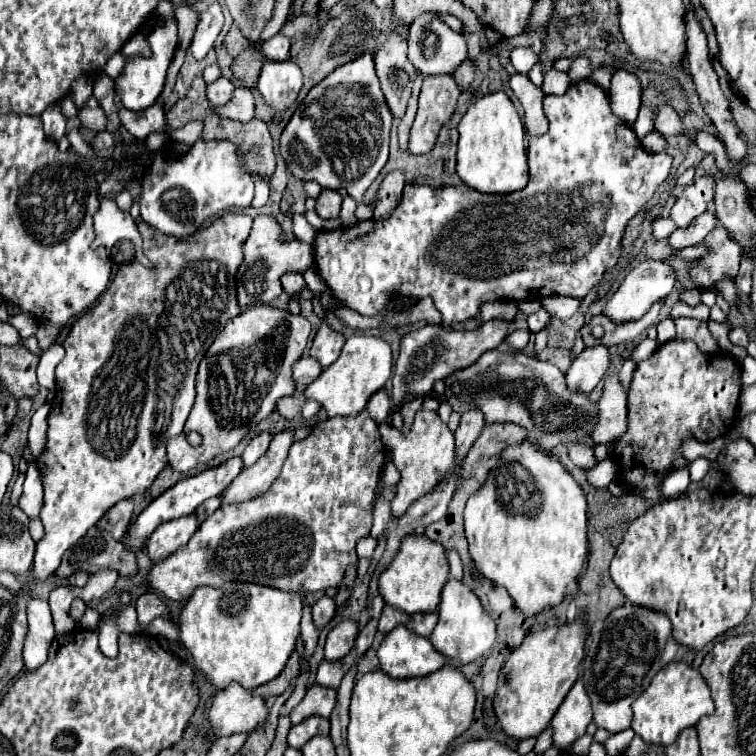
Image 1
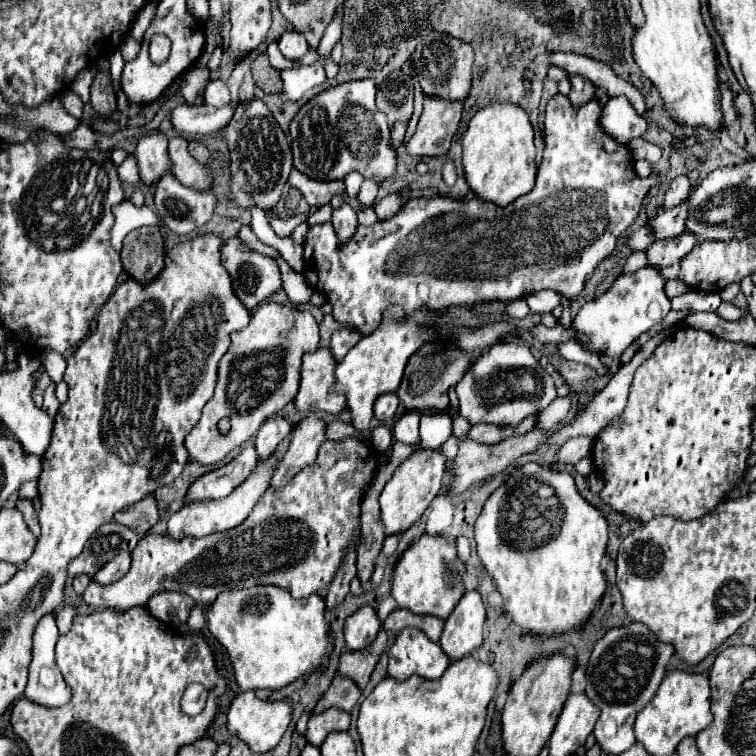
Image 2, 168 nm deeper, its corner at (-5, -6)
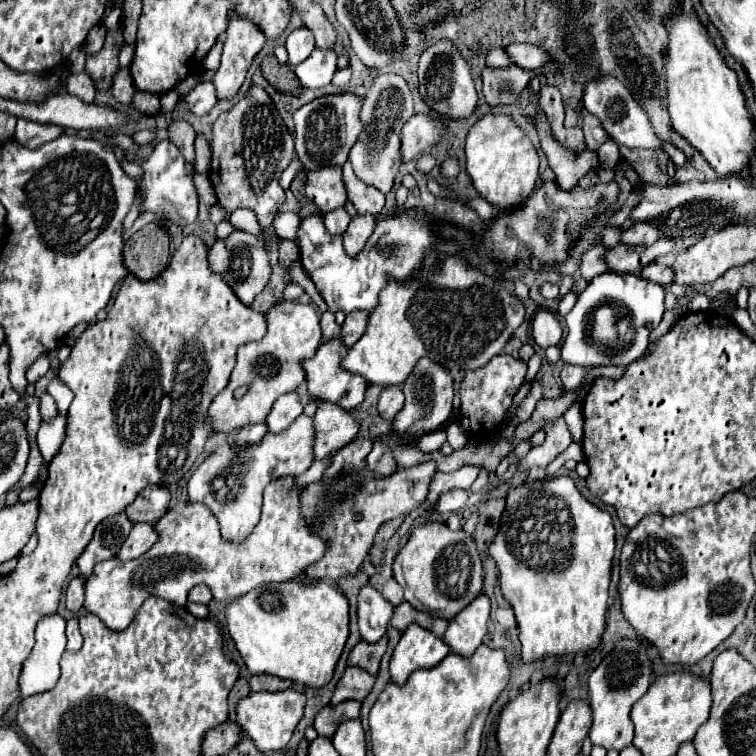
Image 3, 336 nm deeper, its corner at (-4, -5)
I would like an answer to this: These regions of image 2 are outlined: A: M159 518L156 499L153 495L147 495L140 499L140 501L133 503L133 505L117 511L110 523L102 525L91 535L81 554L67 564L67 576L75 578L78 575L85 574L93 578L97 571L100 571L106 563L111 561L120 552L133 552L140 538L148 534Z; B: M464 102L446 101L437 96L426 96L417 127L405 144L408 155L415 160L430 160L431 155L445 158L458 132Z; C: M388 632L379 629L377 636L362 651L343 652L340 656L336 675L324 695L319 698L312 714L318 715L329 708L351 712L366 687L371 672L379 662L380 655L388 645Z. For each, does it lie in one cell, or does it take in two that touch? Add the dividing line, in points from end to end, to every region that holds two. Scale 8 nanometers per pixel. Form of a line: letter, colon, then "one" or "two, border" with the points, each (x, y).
A: two, border (112, 521), (119, 522), (130, 528), (140, 537)
B: one
C: two, border (336, 674), (347, 676), (360, 690)

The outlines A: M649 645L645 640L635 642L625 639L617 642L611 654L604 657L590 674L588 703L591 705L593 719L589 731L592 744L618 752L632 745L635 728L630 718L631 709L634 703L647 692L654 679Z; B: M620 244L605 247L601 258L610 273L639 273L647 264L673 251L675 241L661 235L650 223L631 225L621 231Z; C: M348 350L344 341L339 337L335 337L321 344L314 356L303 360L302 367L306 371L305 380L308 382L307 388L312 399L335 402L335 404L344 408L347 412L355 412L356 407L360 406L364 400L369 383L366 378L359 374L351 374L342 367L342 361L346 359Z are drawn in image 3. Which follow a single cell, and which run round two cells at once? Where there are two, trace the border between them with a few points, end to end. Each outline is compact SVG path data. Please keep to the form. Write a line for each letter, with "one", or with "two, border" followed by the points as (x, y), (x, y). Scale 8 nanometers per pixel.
A: one
B: two, border (661, 237), (651, 244), (645, 245), (620, 243)
C: one

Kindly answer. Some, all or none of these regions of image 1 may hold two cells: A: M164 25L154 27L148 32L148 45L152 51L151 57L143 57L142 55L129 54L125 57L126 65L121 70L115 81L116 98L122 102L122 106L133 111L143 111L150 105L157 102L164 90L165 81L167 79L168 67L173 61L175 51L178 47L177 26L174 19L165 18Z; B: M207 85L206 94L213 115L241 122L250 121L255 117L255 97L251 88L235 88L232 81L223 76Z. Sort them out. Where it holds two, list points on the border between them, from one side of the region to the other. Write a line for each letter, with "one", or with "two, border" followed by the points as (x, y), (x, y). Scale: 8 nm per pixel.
A: one
B: two, border (235, 88), (232, 96), (223, 105), (212, 107)

